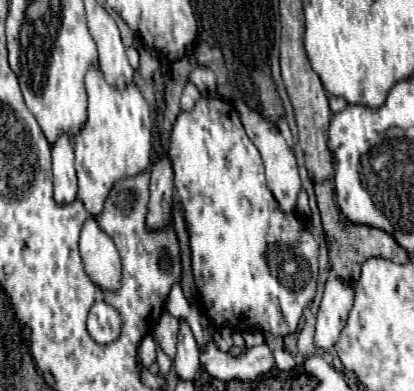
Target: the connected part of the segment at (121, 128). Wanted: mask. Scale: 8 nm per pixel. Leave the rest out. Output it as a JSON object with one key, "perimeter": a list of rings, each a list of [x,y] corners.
{"perimeter":[[[90,66],[90,70],[86,72],[86,92],[88,92],[88,120],[74,138],[75,168],[78,174],[78,198],[90,210],[90,214],[96,216],[102,210],[104,198],[114,180],[138,174],[149,168],[152,153],[152,114],[148,102],[144,100],[142,92],[134,82],[130,82],[126,88],[110,86],[104,80],[104,74],[98,66]]]}

